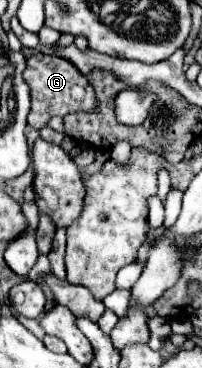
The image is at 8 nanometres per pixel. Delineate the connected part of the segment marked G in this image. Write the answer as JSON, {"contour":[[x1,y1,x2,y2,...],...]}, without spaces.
{"contour":[[42,52,32,54,24,70,24,80,32,90,32,110,28,114,28,126,36,130,44,128,52,116,66,116,70,112,80,112,80,110,82,112,96,110,94,88,88,84,86,76,82,76,78,68,74,68,74,64,70,64,64,58,58,58,54,54,48,56]]}

